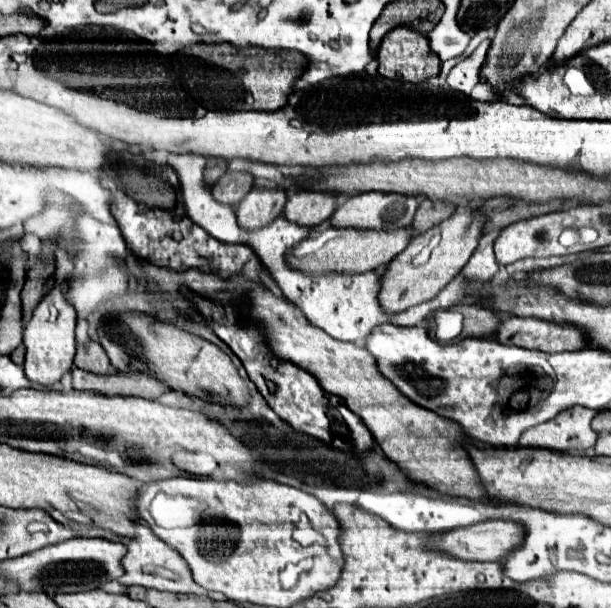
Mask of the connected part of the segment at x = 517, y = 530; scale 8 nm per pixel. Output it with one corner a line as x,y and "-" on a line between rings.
486,521
486,523
444,531
442,535
434,537
432,543
434,543
434,549
442,549
444,553
450,553
452,557
462,557
466,561
502,561
508,553
512,553
522,545
522,537
524,537
524,529
518,523

